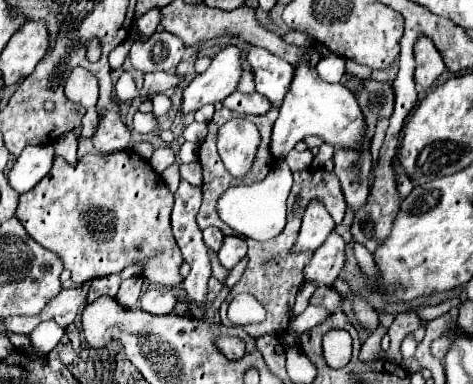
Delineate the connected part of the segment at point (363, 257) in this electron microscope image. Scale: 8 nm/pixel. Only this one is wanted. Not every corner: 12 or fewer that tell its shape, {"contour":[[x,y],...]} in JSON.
{"contour":[[355,243],[354,255],[360,269],[376,276],[378,269],[373,254]]}

